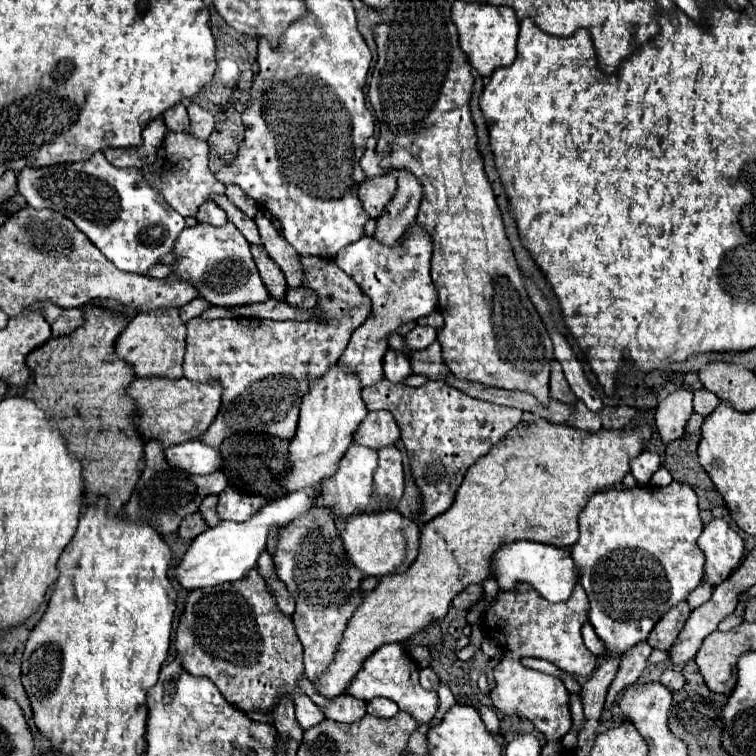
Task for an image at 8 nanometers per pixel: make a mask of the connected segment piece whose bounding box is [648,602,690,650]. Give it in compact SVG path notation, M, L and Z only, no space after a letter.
M680 602L676 608L670 608L656 624L656 628L652 630L652 636L648 636L648 644L652 648L660 648L660 650L668 650L678 632L684 628L684 622L690 616L690 608L686 602Z

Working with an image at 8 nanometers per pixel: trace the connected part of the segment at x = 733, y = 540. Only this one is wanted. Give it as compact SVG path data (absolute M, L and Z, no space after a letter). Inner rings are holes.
M714 518L704 526L698 546L706 556L702 584L720 584L740 564L744 540L722 518Z

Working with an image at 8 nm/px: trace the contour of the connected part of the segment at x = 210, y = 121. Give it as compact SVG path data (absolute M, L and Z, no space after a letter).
M188 104L188 114L190 114L190 134L200 138L200 140L208 140L210 132L214 130L214 116L210 116L208 110L196 106L196 104Z

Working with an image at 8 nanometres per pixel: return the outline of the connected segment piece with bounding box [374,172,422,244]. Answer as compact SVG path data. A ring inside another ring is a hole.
M398 172L398 190L388 208L376 220L376 240L382 244L394 244L406 228L414 222L422 200L422 186L412 174Z

